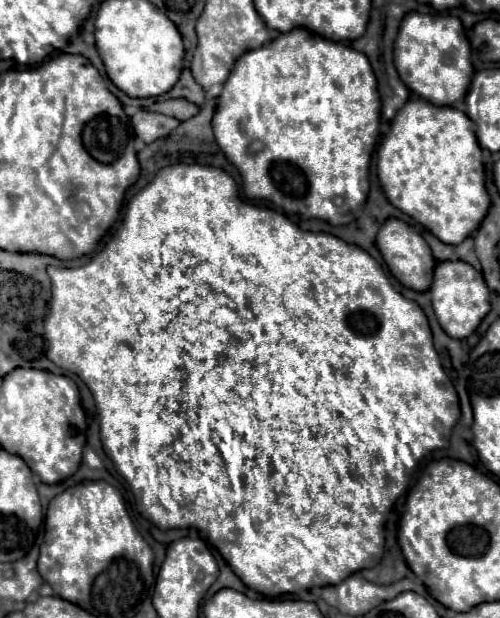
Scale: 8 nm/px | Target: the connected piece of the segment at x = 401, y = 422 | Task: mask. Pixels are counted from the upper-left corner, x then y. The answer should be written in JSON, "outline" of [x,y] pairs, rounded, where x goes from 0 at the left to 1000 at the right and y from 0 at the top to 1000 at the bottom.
{"outline":[[[358,264],[358,267],[342,267],[342,270],[322,273],[314,280],[314,286],[298,299],[290,299],[278,312],[270,312],[258,322],[242,367],[226,377],[226,383],[210,393],[210,400],[194,413],[182,416],[178,426],[170,426],[162,432],[102,432],[98,429],[94,442],[102,448],[102,500],[98,500],[98,510],[90,516],[94,578],[114,594],[146,600],[150,607],[158,607],[162,617],[186,636],[186,646],[194,652],[198,684],[202,684],[202,717],[206,717],[206,727],[218,736],[218,743],[230,749],[234,762],[262,785],[262,794],[266,794],[270,814],[274,814],[274,827],[290,840],[310,846],[318,856],[386,854],[402,859],[404,871],[420,883],[438,888],[438,895],[462,914],[470,930],[494,950],[502,950],[506,956],[514,956],[514,960],[522,960],[530,966],[590,963],[590,960],[598,960],[606,953],[622,953],[622,950],[674,947],[686,937],[694,937],[702,927],[734,921],[734,917],[750,917],[762,908],[766,882],[770,882],[770,869],[766,869],[770,840],[774,840],[778,828],[792,827],[792,822],[798,822],[800,830],[804,830],[818,793],[820,778],[806,775],[806,764],[818,759],[818,765],[822,765],[822,759],[826,756],[832,757],[834,746],[840,751],[856,736],[858,746],[866,746],[870,727],[898,723],[902,694],[906,694],[910,681],[918,678],[918,646],[914,646],[914,636],[910,636],[898,610],[890,607],[890,600],[882,594],[882,584],[878,584],[878,574],[874,574],[874,568],[866,561],[866,545],[862,545],[862,532],[858,532],[850,506],[842,503],[842,497],[834,490],[814,487],[798,471],[790,471],[790,464],[782,461],[782,455],[766,442],[762,429],[734,406],[718,403],[714,396],[698,396],[698,393],[690,393],[678,383],[666,383],[658,377],[606,374],[574,348],[566,348],[566,345],[558,345],[558,341],[550,341],[542,335],[526,335],[526,332],[514,332],[514,328],[486,325],[478,319],[474,296],[446,273],[410,270],[410,267],[366,267],[366,264]]]}

